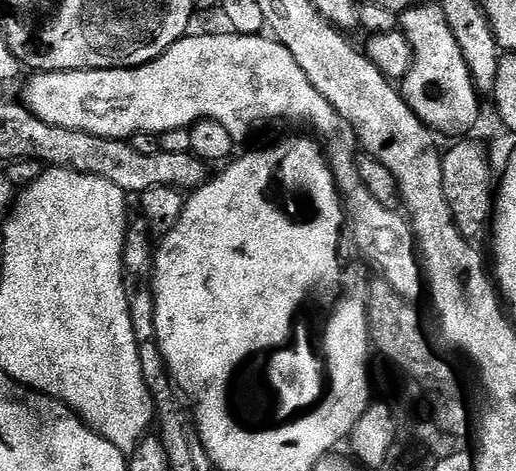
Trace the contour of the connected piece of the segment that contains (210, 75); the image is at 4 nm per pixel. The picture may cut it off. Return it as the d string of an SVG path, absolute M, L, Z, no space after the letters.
M226 32L182 37L180 41L173 43L173 47L169 47L169 51L136 69L36 72L23 89L21 104L33 115L37 115L37 119L53 127L65 127L69 131L81 131L114 141L127 141L142 133L166 135L178 129L190 129L197 122L206 120L221 123L221 127L225 127L225 131L229 131L229 135L237 143L243 143L246 137L254 135L255 129L270 121L292 121L295 125L308 125L312 129L310 132L321 139L325 146L331 172L339 186L339 196L343 199L349 233L350 236L351 233L355 236L360 255L379 272L376 274L385 283L389 283L389 287L393 287L393 291L397 291L397 295L401 295L406 301L418 302L418 297L424 296L425 282L411 222L399 209L381 207L381 203L359 176L357 156L355 157L357 142L341 114L331 106L329 99L325 99L325 95L321 95L321 91L317 91L317 87L313 87L313 83L309 83L309 75L305 75L305 71L297 67L297 59L293 59L293 55L289 55L286 47L274 37Z

